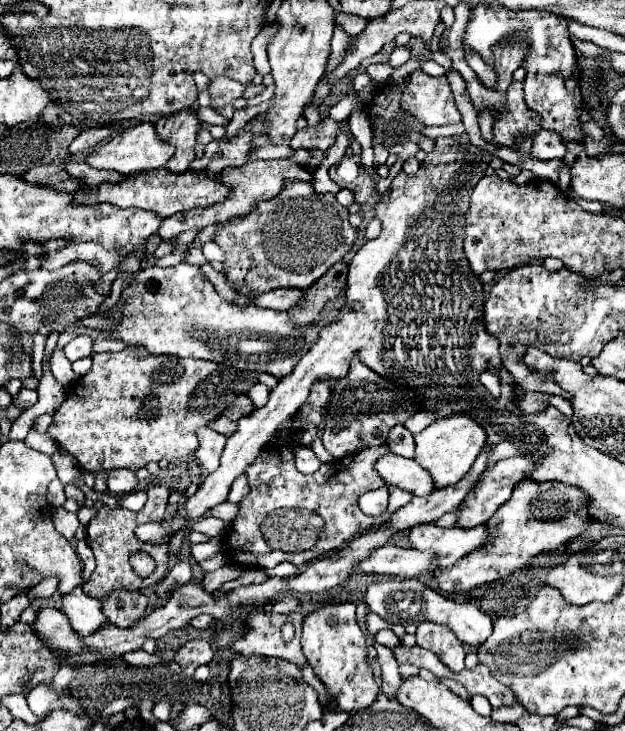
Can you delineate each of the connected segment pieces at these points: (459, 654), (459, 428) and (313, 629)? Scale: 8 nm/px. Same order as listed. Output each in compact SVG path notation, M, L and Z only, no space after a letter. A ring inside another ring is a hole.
M424 620L422 624L418 624L416 640L418 646L430 648L450 670L454 672L464 670L464 656L466 656L464 646L454 636L454 632L450 632L450 628Z
M456 412L432 422L426 430L414 434L414 440L418 464L432 474L436 488L446 488L456 484L472 468L476 456L486 444L486 430L470 414Z
M326 604L310 612L302 622L302 650L316 676L336 698L338 710L368 708L380 694L366 652L366 636L356 622L356 604Z

